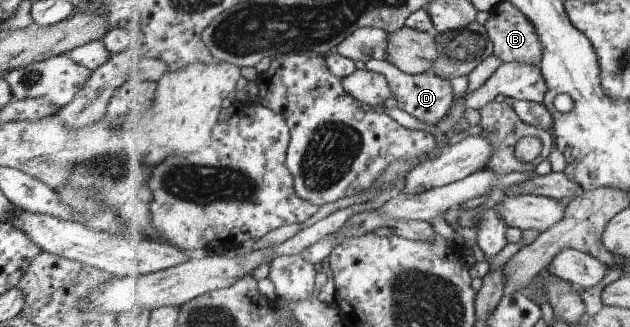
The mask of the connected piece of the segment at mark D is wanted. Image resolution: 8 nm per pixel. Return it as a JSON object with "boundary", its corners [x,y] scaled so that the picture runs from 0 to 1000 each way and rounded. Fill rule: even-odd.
{"boundary":[[[587,180],[573,196],[581,211],[598,217],[616,239],[624,297],[630,309],[630,327],[644,339],[652,355],[673,373],[679,391],[692,388],[692,376],[711,352],[711,339],[724,309],[721,272],[714,245],[702,242],[686,223],[686,217],[670,220],[665,226],[649,226],[632,211],[616,180]]]}

